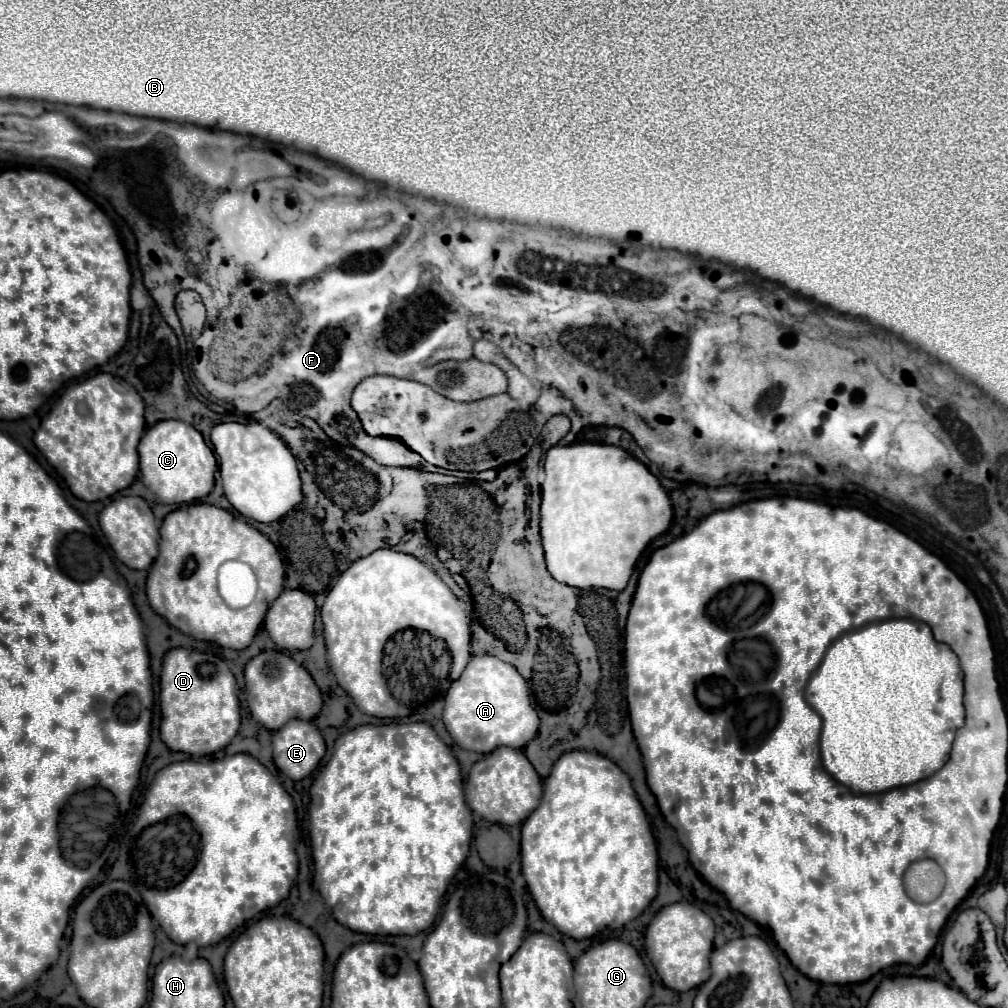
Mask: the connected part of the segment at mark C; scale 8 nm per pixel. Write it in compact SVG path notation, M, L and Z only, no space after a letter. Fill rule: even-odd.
M162 420L146 430L138 446L140 480L164 504L194 502L210 494L218 463L202 434L182 420Z

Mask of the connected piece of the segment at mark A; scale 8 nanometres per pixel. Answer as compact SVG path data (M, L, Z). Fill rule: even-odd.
M472 656L462 676L450 684L444 704L444 726L454 742L472 752L488 754L498 746L524 748L538 732L540 718L532 706L526 680L496 656Z

